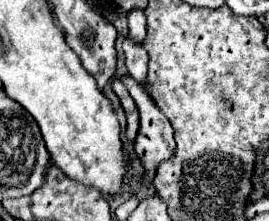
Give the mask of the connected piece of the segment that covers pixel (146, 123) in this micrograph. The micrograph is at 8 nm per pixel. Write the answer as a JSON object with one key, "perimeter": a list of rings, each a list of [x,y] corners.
{"perimeter":[[[129,73],[121,75],[121,81],[135,99],[141,117],[141,127],[135,139],[135,151],[143,159],[149,177],[153,177],[157,163],[173,153],[173,129],[169,127],[169,121],[159,111],[159,107],[155,107],[153,99],[145,95],[143,87],[135,79],[131,79]]]}

